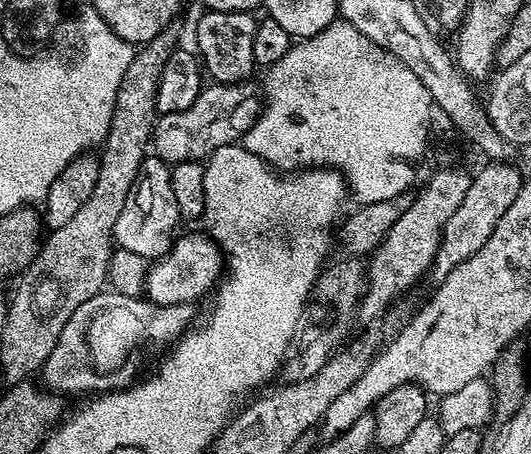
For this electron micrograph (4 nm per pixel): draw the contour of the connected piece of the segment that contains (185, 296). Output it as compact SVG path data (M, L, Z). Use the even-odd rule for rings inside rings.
M205 231L190 232L187 236L179 235L173 246L166 251L166 255L150 264L150 273L146 276L145 295L153 304L160 306L193 305L194 300L200 299L206 291L209 293L219 283L223 272L222 250Z

